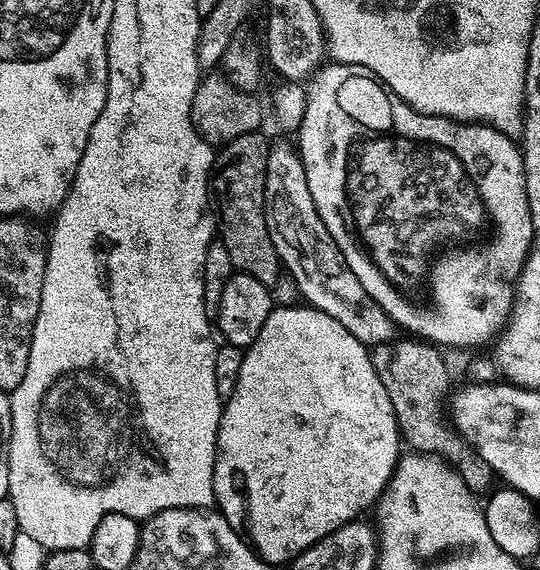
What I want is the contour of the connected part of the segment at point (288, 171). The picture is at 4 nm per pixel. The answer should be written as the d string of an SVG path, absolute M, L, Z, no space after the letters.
M279 145L274 146L270 153L270 164L266 167L266 195L267 195L267 226L270 229L270 237L273 239L274 249L278 253L279 262L282 265L282 268L291 275L298 291L301 293L302 297L300 297L306 304L310 307L315 308L317 310L324 311L325 315L332 316L333 319L340 323L341 326L345 327L347 331L350 332L351 335L363 345L368 347L373 345L380 345L382 342L390 341L394 338L396 334L397 327L388 313L381 308L379 304L376 303L371 296L368 295L368 292L365 291L365 287L362 287L360 280L357 279L357 275L352 271L352 269L347 265L344 255L340 248L337 247L336 241L333 239L331 233L328 228L325 227L325 223L321 220L321 215L318 214L316 209L316 203L313 201L313 195L309 192L309 183L307 177L307 169L304 167L302 158L298 155L298 152L291 151L287 147L279 147Z

